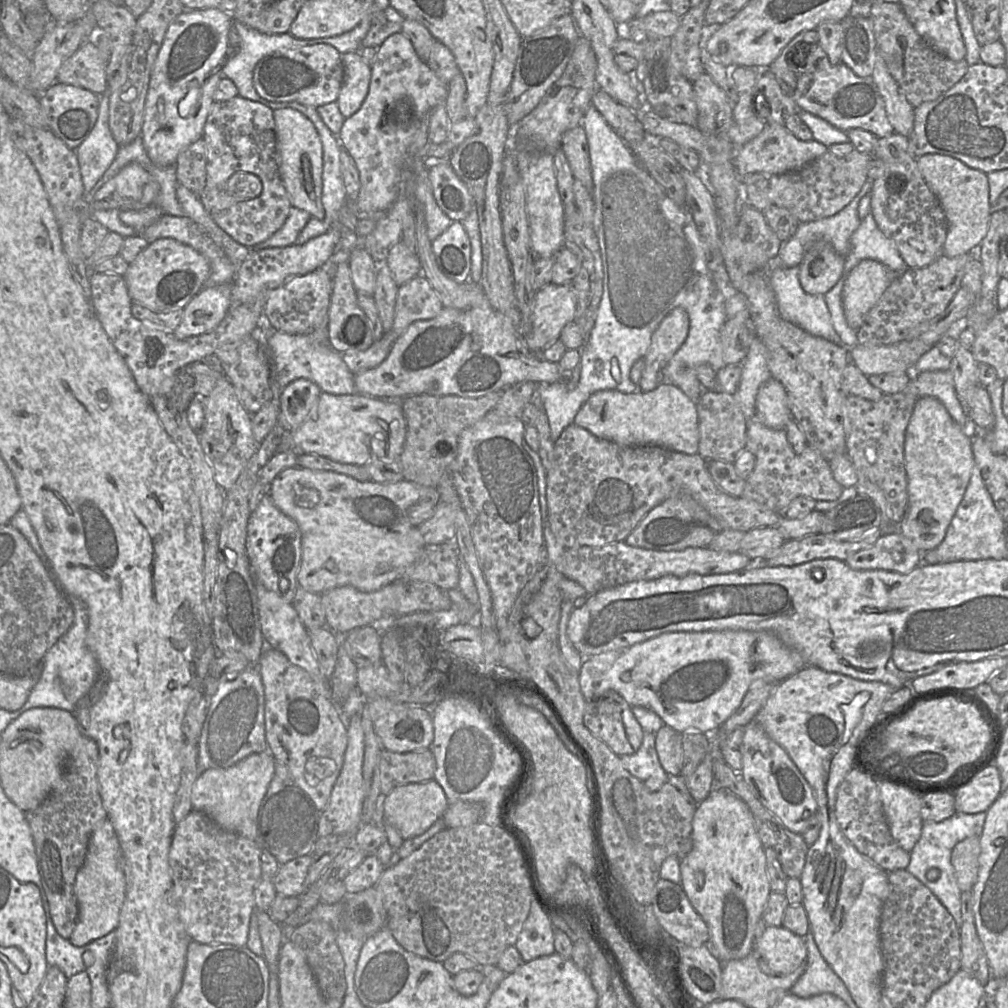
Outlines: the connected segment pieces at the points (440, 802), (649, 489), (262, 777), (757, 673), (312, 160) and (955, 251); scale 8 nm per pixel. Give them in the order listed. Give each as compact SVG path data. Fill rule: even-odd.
M434 780L396 787L382 799L383 820L392 825L404 840L415 838L442 818L449 801L442 787Z
M574 424L567 426L554 442L553 465L546 478L549 525L565 550L625 541L652 508L680 492L689 493L724 529L747 532L754 528L777 526L784 516L754 500L734 497L720 490L708 472L707 461L697 453L687 455L655 445L622 446L599 439Z
M261 752L253 753L231 767L201 772L192 786L193 809L205 813L222 829L254 841L258 809L275 776L275 764L271 753Z
M714 630L702 632L672 632L664 633L649 640L637 643L627 649L619 651L617 659L609 669L605 669L604 662L599 662L595 656L583 657L583 664L578 672L581 692L586 701L596 700L602 697L607 691L614 690L620 694L632 707L642 706L654 711L665 725L683 733L685 731L700 731L709 735L717 732L722 724L740 706L745 694L751 684L756 680L770 682L781 682L801 669L808 666L805 659L797 651L787 647L777 636L767 631L745 631L745 630Z
M275 110L273 117L276 125L277 165L291 206L304 210L317 219L324 219L321 202L323 149L319 134L313 123L297 110Z
M925 154L917 158L918 168L932 192L937 196L947 219L948 231L943 254L957 257L976 251L986 237L993 206L989 201L987 174L968 167L947 155Z

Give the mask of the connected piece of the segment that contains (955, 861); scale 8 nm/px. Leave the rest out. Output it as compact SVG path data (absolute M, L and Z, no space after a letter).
M970 837L956 844L951 861L962 892L972 891L979 872L980 837Z

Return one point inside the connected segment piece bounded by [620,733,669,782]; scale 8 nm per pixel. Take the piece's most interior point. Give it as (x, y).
(644, 764)

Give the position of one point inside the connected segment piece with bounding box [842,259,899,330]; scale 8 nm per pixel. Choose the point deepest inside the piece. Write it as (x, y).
(865, 284)

